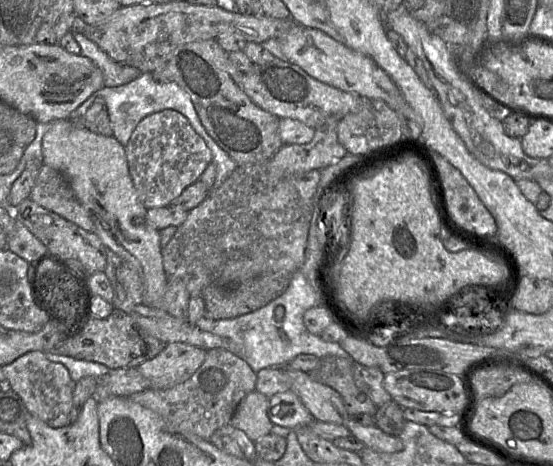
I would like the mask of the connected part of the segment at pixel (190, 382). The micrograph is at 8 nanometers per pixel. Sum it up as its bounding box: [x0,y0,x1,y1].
[128,348,256,441]

